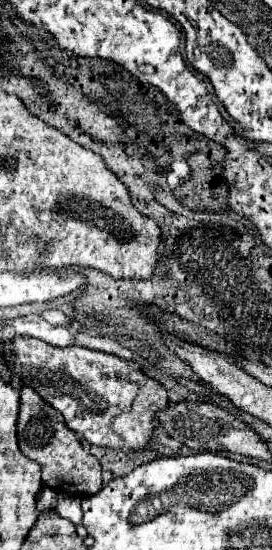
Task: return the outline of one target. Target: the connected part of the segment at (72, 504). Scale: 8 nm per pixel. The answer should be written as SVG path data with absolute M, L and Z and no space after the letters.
M57 496L57 506L55 512L65 518L71 520L75 526L81 524L81 496Z

